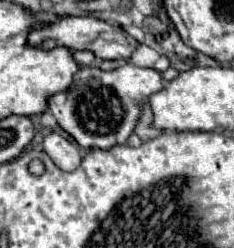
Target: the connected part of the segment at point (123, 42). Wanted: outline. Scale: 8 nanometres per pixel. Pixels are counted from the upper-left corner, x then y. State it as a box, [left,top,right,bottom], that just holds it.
[29,16,139,60]

